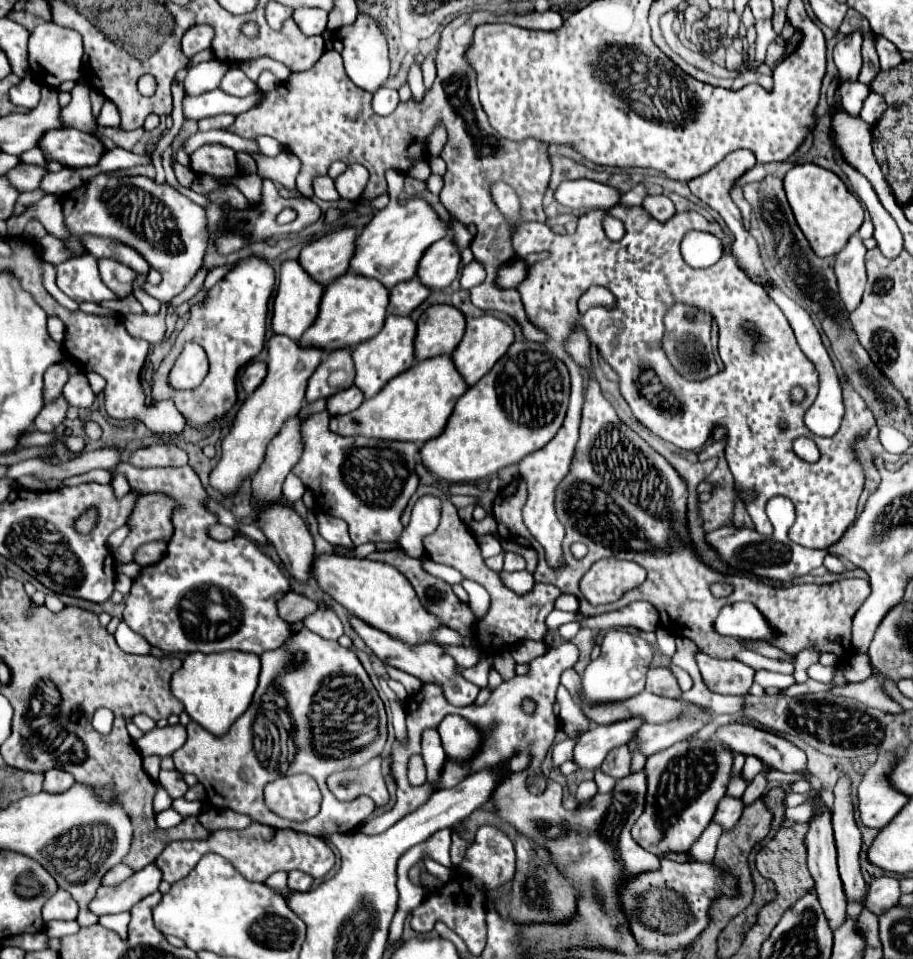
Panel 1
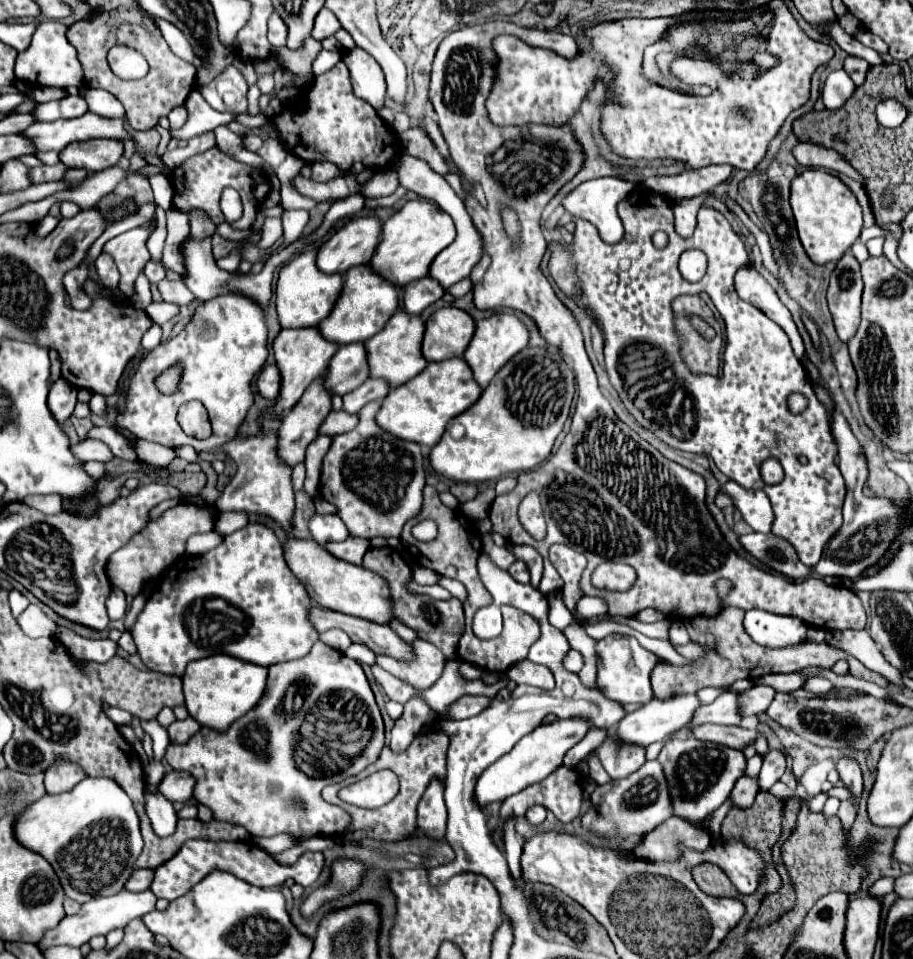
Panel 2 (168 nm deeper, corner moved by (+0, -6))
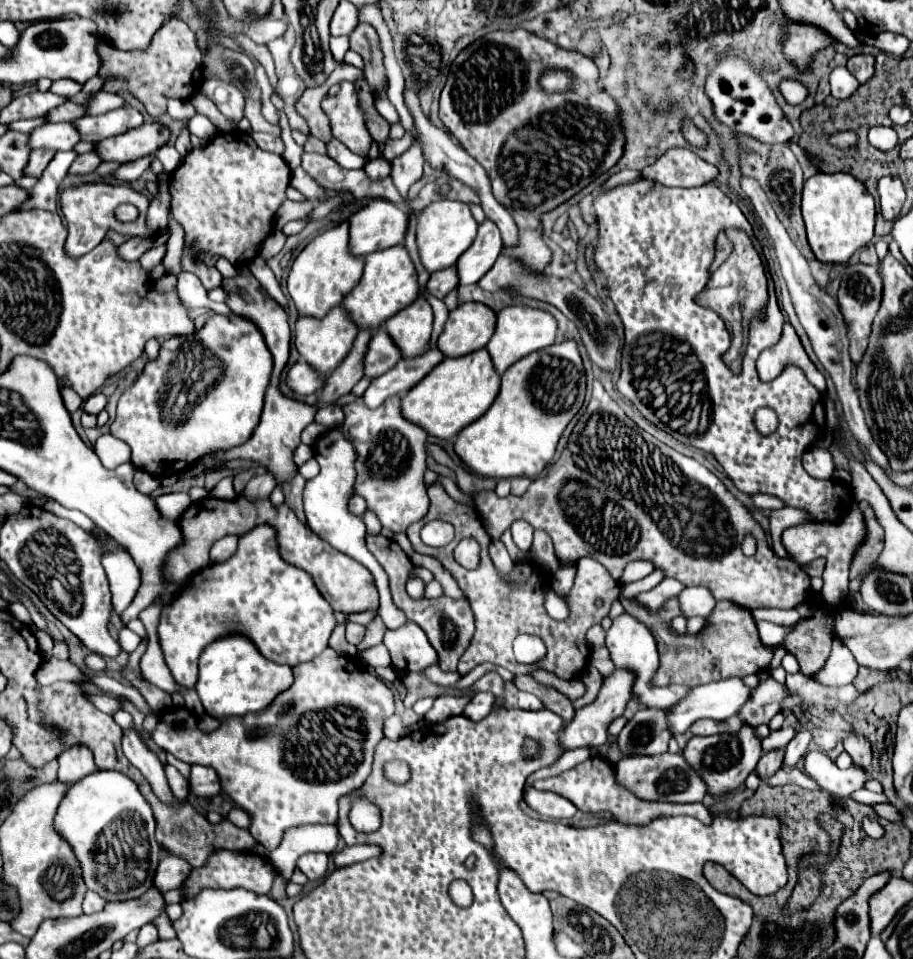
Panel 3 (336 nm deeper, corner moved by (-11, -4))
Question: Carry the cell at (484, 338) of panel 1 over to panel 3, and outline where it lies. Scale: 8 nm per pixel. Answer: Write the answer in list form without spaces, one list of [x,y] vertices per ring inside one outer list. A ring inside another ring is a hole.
[[[504,307],[498,313],[498,321],[496,321],[496,331],[492,335],[492,339],[488,341],[486,349],[492,357],[494,369],[498,375],[502,375],[510,365],[514,365],[518,359],[544,349],[548,345],[552,345],[556,339],[556,319],[540,309],[530,309],[530,307]]]

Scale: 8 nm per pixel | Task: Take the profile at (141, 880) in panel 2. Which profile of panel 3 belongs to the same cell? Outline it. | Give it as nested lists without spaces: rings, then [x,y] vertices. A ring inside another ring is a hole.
[[[164,855],[160,859],[160,865],[158,865],[156,875],[154,875],[154,887],[162,893],[168,889],[176,889],[182,885],[184,877],[188,877],[190,869],[192,867],[186,861],[180,861],[180,857]]]

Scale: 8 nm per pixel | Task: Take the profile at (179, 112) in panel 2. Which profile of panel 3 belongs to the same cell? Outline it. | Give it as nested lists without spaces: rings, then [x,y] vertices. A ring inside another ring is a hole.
[[[182,127],[182,131],[180,131],[180,133],[178,133],[178,137],[176,137],[174,147],[178,149],[178,153],[180,153],[180,155],[186,155],[186,153],[192,149],[192,145],[190,145],[190,131],[188,131],[188,127]]]

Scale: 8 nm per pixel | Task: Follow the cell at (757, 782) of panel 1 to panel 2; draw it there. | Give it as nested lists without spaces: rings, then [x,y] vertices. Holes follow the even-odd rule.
[[[771,749],[763,759],[763,769],[759,773],[759,787],[763,791],[771,789],[771,785],[779,781],[783,773],[785,773],[785,753],[779,749]]]

